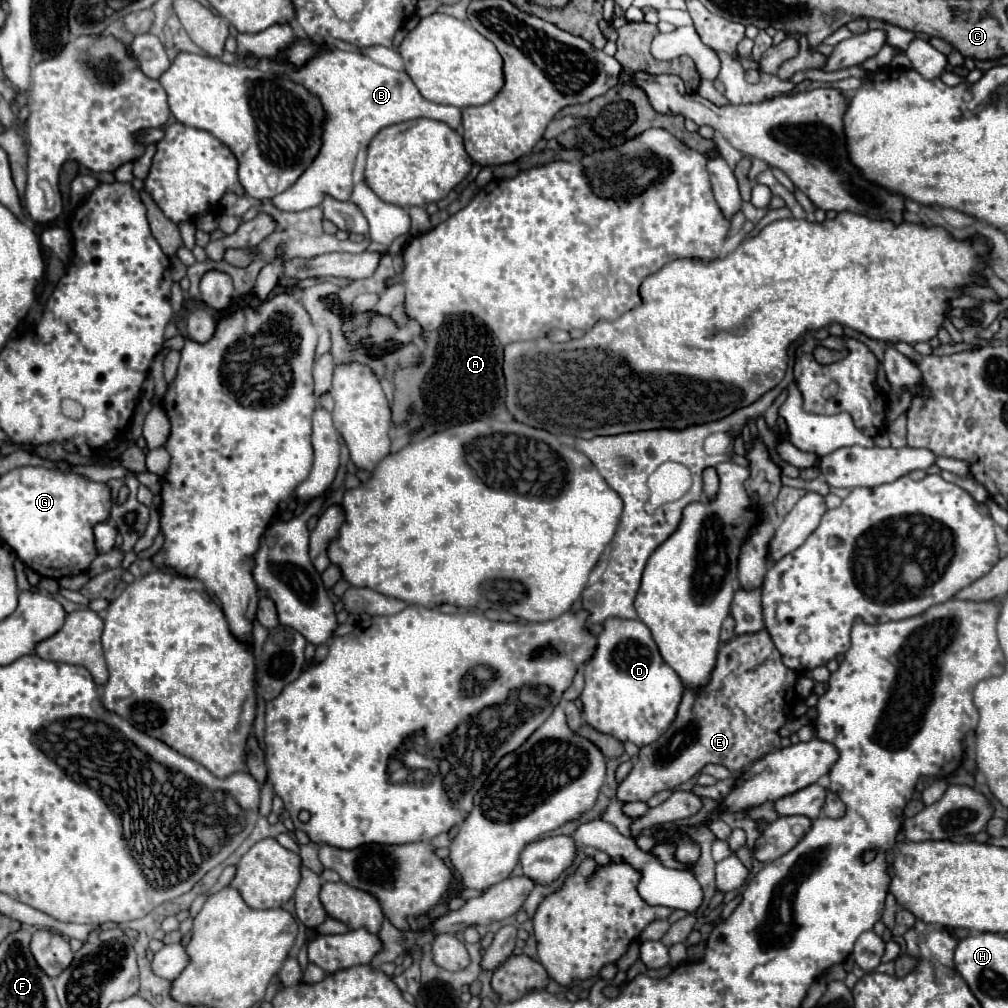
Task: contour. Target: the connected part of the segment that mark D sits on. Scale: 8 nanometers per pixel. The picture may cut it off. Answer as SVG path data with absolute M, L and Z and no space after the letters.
M614 617L606 621L604 631L598 635L596 653L584 665L584 677L586 677L586 687L580 695L584 703L584 711L582 711L584 721L590 723L600 733L614 735L620 741L632 741L638 747L654 743L668 729L670 721L674 721L676 717L676 709L678 709L678 703L682 699L682 689L684 689L684 683L678 677L678 673L668 663L664 663L652 639L650 629L638 619L622 621Z

